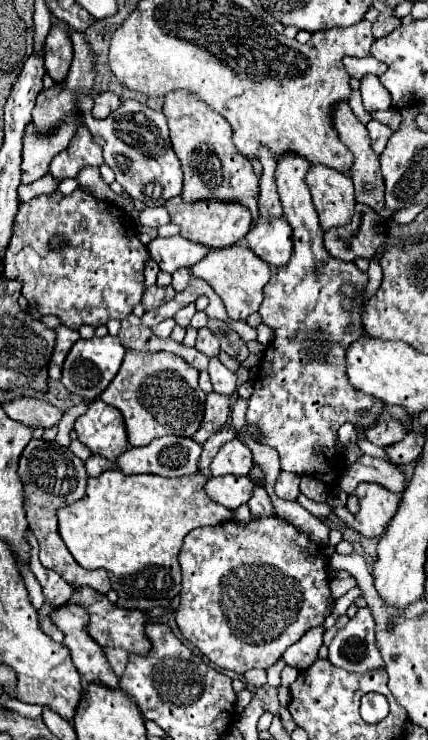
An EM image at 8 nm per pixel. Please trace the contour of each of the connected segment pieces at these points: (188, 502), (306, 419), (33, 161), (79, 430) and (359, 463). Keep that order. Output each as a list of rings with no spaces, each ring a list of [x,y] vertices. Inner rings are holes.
[[[104,470],[100,476],[90,476],[84,498],[60,508],[58,532],[70,554],[82,568],[104,568],[110,576],[112,590],[118,598],[166,598],[172,600],[180,592],[180,564],[178,552],[184,536],[198,526],[216,526],[232,518],[228,508],[220,508],[204,492],[206,476],[196,472],[192,476],[162,478],[154,474],[126,476],[120,470]]]
[[[288,152],[278,158],[276,166],[276,184],[280,202],[284,208],[284,218],[292,226],[294,232],[294,254],[290,262],[284,268],[278,268],[276,276],[270,278],[270,282],[264,286],[264,302],[258,310],[262,316],[262,322],[268,324],[274,330],[274,340],[266,348],[258,378],[254,382],[252,398],[248,400],[248,412],[246,420],[248,424],[256,424],[260,428],[260,442],[266,446],[272,446],[280,454],[280,466],[282,470],[294,472],[298,476],[314,476],[328,486],[334,486],[338,476],[342,474],[342,458],[336,452],[336,430],[344,422],[362,424],[364,430],[376,420],[376,416],[382,412],[384,402],[380,398],[374,398],[370,394],[364,394],[350,386],[346,376],[346,348],[360,338],[362,322],[362,292],[368,284],[366,272],[360,272],[354,262],[342,262],[328,254],[322,242],[322,228],[318,224],[318,214],[314,210],[314,204],[310,200],[310,190],[304,184],[304,174],[308,172],[312,164],[304,160],[302,156],[296,156],[296,152]],[[352,324],[352,334],[344,334],[344,328]]]
[[[64,118],[64,124],[52,136],[26,136],[22,148],[22,184],[32,184],[42,178],[48,172],[50,160],[68,146],[74,132],[76,124]]]
[[[102,400],[90,402],[88,412],[76,420],[74,430],[78,434],[78,440],[88,446],[92,454],[104,456],[112,462],[128,450],[124,416],[118,408]]]
[[[366,454],[360,456],[346,474],[342,474],[340,488],[346,494],[354,494],[360,482],[376,482],[388,488],[390,492],[404,490],[404,474],[400,472],[398,466],[394,466],[392,462],[374,458],[374,456],[366,456]]]

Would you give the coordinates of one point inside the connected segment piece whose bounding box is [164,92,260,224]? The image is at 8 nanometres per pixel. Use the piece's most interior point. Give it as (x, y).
(213, 170)

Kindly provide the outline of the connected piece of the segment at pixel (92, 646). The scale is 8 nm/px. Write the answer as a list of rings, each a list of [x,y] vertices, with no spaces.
[[[64,602],[60,608],[50,608],[50,604],[44,604],[44,610],[42,612],[46,612],[48,616],[52,616],[52,622],[64,632],[64,644],[70,648],[74,666],[82,674],[84,682],[100,680],[102,684],[108,684],[110,688],[118,688],[118,678],[110,670],[100,644],[96,644],[96,640],[92,640],[92,636],[88,636],[88,610],[84,606],[80,606],[80,604]]]

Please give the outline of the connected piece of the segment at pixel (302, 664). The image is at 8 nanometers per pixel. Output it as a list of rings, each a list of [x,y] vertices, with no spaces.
[[[316,626],[310,628],[296,644],[292,644],[286,652],[284,652],[284,662],[296,670],[304,670],[308,668],[312,662],[316,662],[318,658],[318,648],[322,646],[322,634],[324,628]]]

